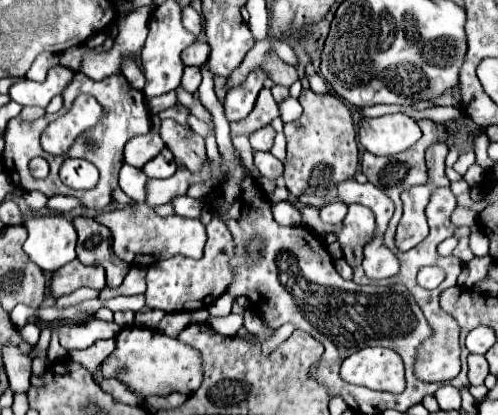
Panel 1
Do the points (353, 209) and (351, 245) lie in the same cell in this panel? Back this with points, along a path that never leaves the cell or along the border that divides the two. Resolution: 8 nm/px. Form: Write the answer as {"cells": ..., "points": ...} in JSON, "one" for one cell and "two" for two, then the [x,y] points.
{"cells":"one","points":[[355,227]]}

